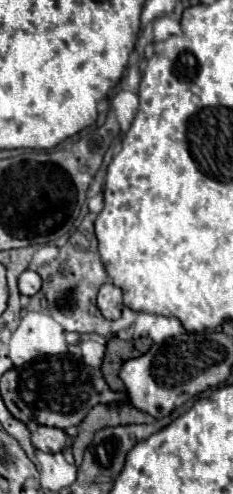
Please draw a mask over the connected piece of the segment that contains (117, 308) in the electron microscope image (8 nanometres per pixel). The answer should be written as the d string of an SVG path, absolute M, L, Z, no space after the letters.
M103 284L97 296L97 306L107 320L117 320L123 310L121 288L117 288L115 284Z

